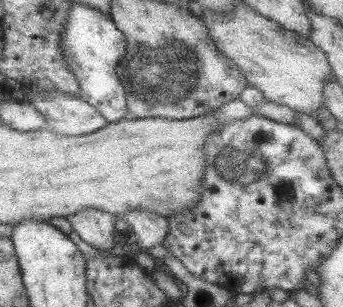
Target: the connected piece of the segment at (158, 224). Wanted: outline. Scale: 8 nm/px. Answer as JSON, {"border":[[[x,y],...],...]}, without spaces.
{"border":[[[137,208],[129,212],[124,220],[134,230],[138,237],[137,247],[143,251],[164,245],[171,231],[170,219],[151,210]]]}

